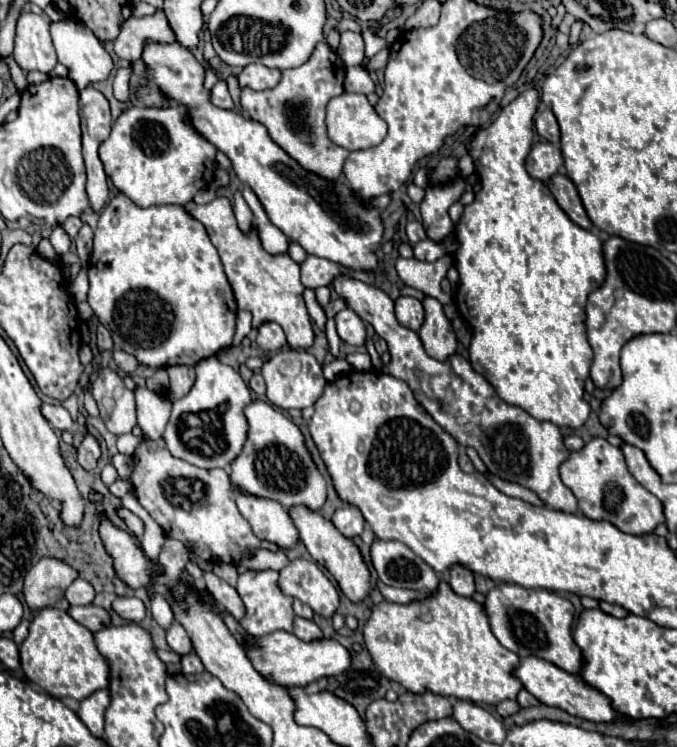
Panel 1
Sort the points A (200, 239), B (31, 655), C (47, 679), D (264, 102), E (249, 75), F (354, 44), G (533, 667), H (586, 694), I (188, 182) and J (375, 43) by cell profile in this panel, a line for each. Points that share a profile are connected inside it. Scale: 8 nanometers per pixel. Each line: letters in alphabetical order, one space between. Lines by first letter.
A
B C
D
E
F
G H
I
J

